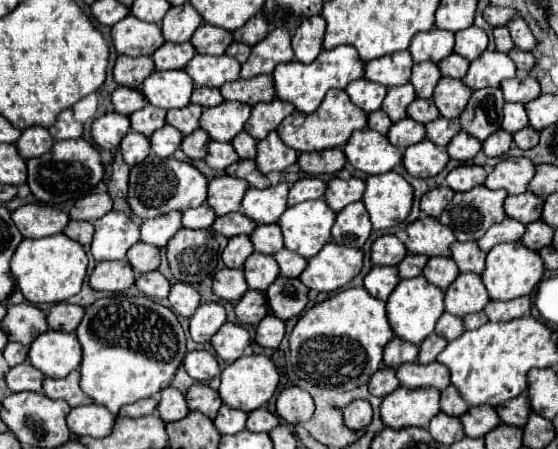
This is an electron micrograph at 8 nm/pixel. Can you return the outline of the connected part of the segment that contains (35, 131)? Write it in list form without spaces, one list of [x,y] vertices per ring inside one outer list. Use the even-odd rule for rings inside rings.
[[[30,126],[18,138],[16,148],[18,148],[18,154],[24,160],[28,160],[28,158],[42,156],[46,150],[50,150],[52,144],[54,144],[54,140],[52,140],[52,136],[48,134],[46,128],[42,128],[42,126]]]

